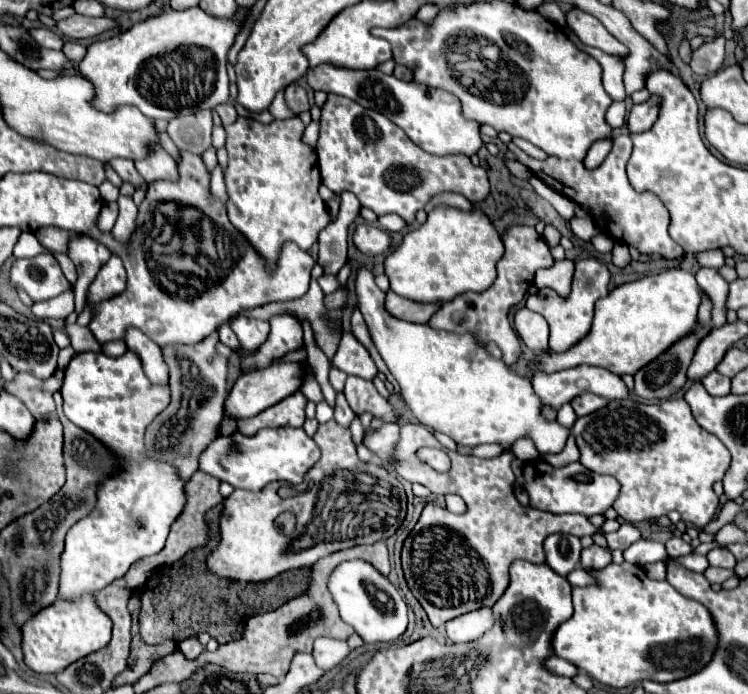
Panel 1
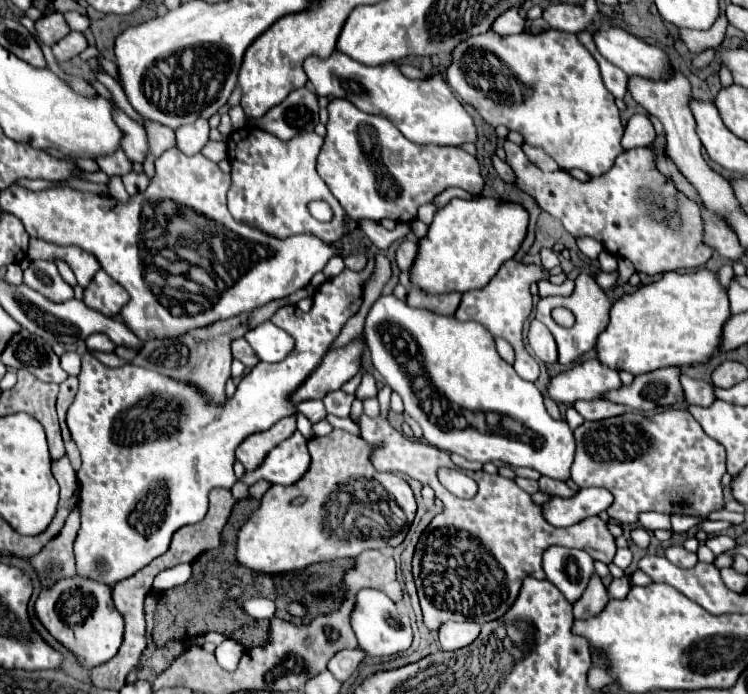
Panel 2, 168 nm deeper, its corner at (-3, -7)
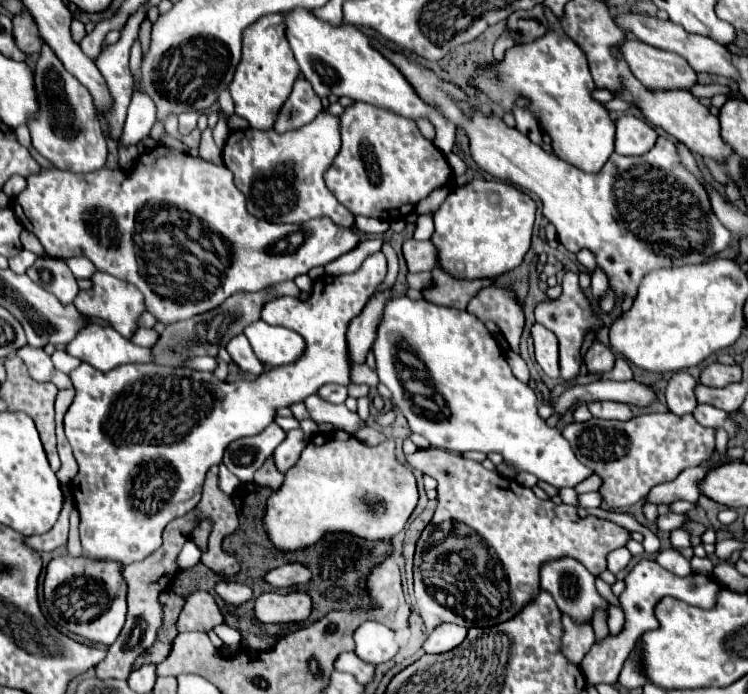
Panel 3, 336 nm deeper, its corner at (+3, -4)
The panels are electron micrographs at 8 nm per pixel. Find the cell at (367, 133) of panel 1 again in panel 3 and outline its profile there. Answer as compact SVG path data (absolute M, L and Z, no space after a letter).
M353 103L339 115L341 151L325 171L329 191L353 213L383 221L405 219L431 191L443 187L453 169L445 155L427 141L411 119L389 115L369 103Z

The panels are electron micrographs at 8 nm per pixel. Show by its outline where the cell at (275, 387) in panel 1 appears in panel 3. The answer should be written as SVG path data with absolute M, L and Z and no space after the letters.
M389 291L375 295L363 309L361 315L357 315L347 329L347 351L349 351L349 363L357 365L363 363L371 345L373 345L373 331L377 331L377 315L381 315L381 307L385 305L385 299L389 297Z

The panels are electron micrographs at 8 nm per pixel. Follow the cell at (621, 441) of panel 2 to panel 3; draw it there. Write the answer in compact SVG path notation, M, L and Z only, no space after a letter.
M649 413L649 415L639 415L629 421L605 421L605 419L589 419L585 423L569 423L563 429L565 439L573 447L573 453L585 467L589 467L595 475L603 479L601 485L601 495L605 497L605 503L611 509L625 509L631 507L639 501L645 501L651 487L659 483L673 481L683 469L687 467L697 467L705 461L711 459L715 453L715 429L701 427L693 415L675 415L675 413Z

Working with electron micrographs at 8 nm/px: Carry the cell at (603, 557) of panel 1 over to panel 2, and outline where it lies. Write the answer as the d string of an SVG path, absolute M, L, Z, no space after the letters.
M593 576L585 594L575 602L573 606L573 614L575 620L583 620L583 618L593 618L595 614L599 614L603 610L603 606L609 602L609 596L601 584L599 576Z

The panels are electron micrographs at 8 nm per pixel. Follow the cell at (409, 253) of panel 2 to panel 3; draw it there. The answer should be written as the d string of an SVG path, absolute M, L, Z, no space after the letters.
M409 239L403 243L403 257L409 273L431 271L437 265L437 251L429 241Z

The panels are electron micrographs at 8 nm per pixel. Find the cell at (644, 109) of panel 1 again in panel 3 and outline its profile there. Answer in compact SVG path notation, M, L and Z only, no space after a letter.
M623 115L617 119L615 153L619 155L645 155L657 139L655 129L633 115Z

